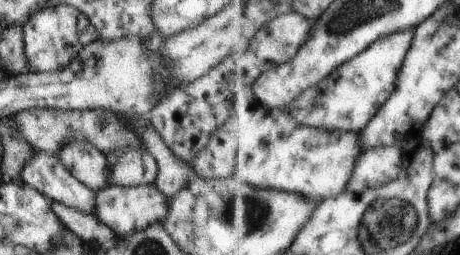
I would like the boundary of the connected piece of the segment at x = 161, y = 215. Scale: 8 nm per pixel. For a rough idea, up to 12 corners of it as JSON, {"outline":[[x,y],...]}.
{"outline":[[154,184],[95,193],[94,217],[117,237],[167,217]]}

